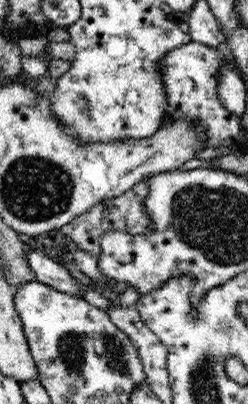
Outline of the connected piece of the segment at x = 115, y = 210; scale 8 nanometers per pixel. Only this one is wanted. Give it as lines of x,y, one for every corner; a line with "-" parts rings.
140,181
124,194
96,203
90,210
73,218
68,224
61,226
59,230
64,234
65,238
69,238
76,244
79,250
87,251
90,255
99,256
101,254
100,239
103,232
114,229
129,232
130,234
148,234
154,228
152,218
146,213
145,202
147,194
147,183

